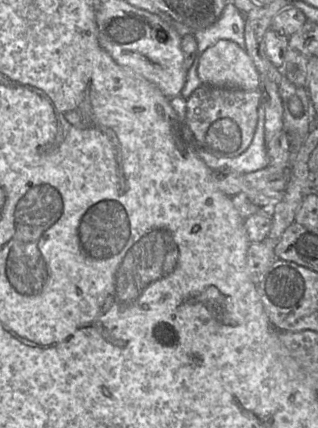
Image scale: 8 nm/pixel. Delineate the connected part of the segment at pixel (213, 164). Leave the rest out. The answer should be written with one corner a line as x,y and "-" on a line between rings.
263,102
258,109
257,128
250,146
235,158
215,157
203,150
197,150
207,166
214,170
232,170
238,173
250,173
269,166
269,157
264,139
265,110

